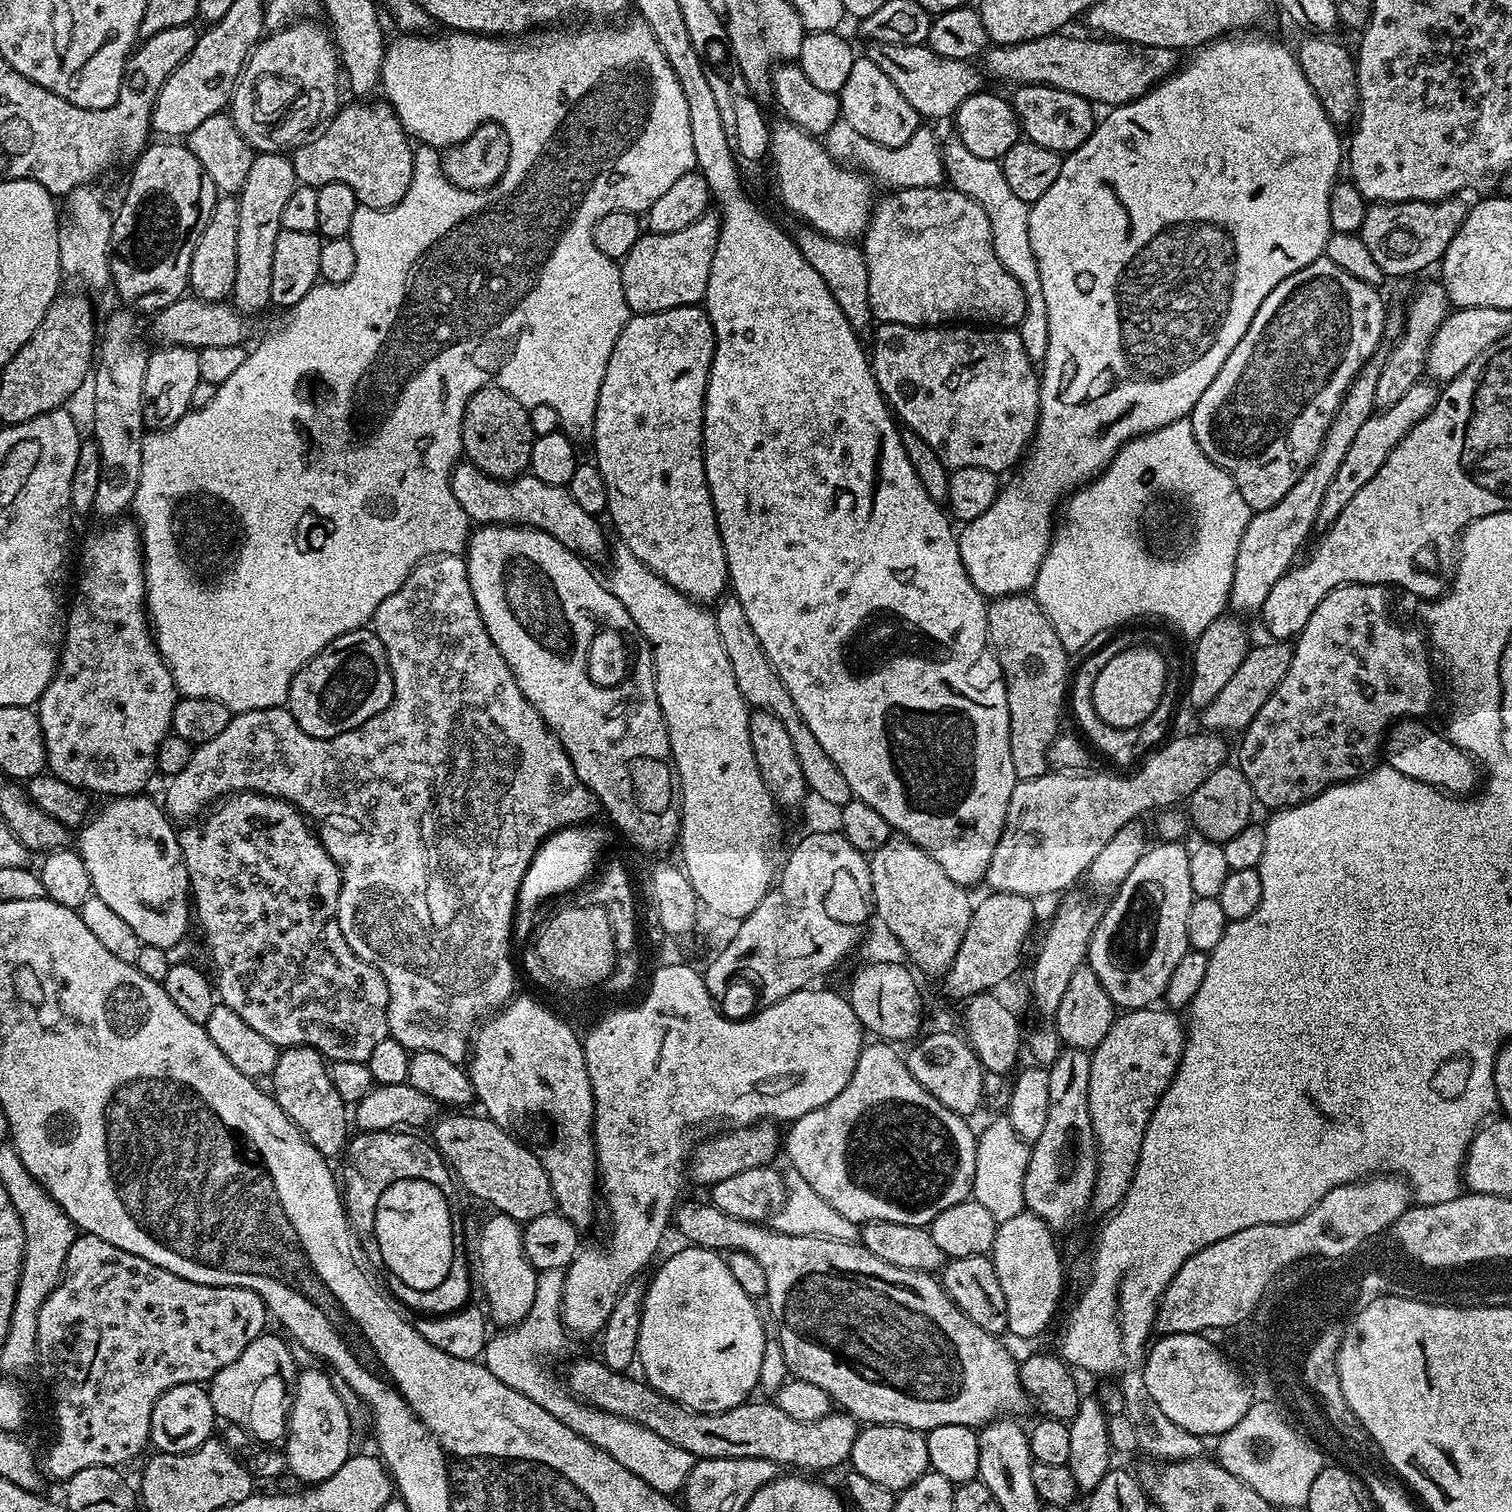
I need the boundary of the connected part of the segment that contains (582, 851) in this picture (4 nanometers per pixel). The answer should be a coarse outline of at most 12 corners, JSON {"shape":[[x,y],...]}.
{"shape":[[572,825],[540,844],[516,896],[513,939],[536,906],[582,886],[611,831]]}

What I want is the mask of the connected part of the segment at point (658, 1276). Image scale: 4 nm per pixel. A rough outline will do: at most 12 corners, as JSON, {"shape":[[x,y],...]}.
{"shape":[[727,1259],[648,1280],[638,1368],[689,1412],[757,1391],[766,1325]]}

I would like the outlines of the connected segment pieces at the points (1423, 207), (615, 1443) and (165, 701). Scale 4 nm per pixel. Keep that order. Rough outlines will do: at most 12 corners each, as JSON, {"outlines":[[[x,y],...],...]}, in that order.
{"outlines":[[[1463,199],[1373,203],[1358,235],[1385,277],[1439,265]],[[565,1269],[482,1363],[654,1490],[679,1493],[697,1457],[577,1400],[548,1369],[570,1341]],[[131,519],[96,532],[34,711],[47,771],[143,793],[178,699]]]}

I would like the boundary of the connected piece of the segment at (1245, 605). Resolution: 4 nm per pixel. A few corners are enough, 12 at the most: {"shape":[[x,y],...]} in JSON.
{"shape":[[1379,363],[1349,386],[1312,465],[1250,518],[1228,608],[1259,613],[1297,563],[1334,474],[1377,411]]}

